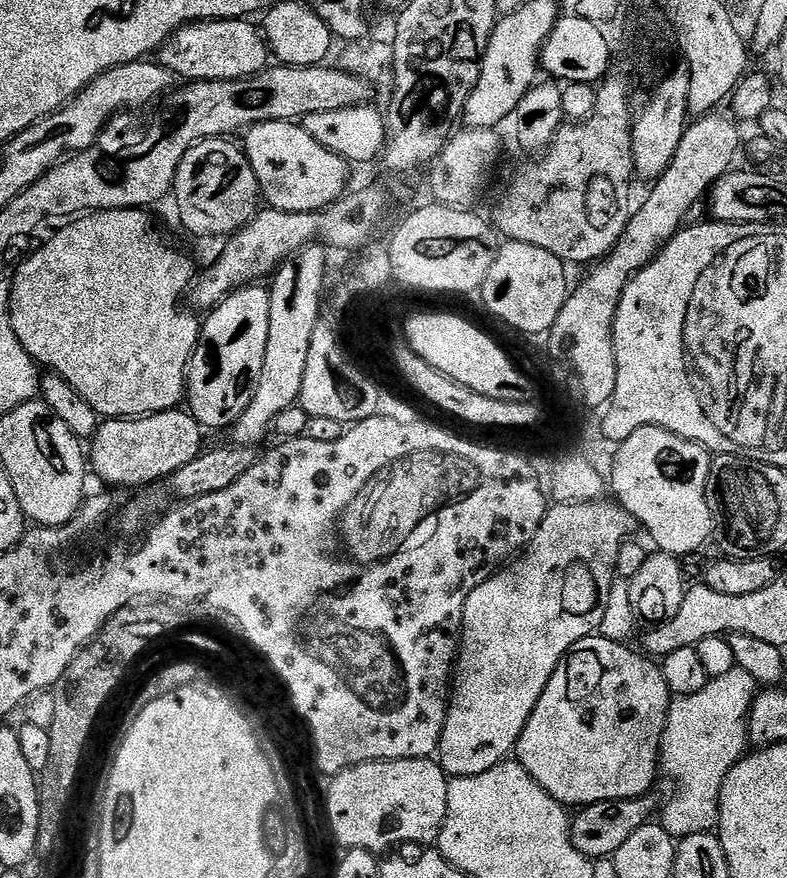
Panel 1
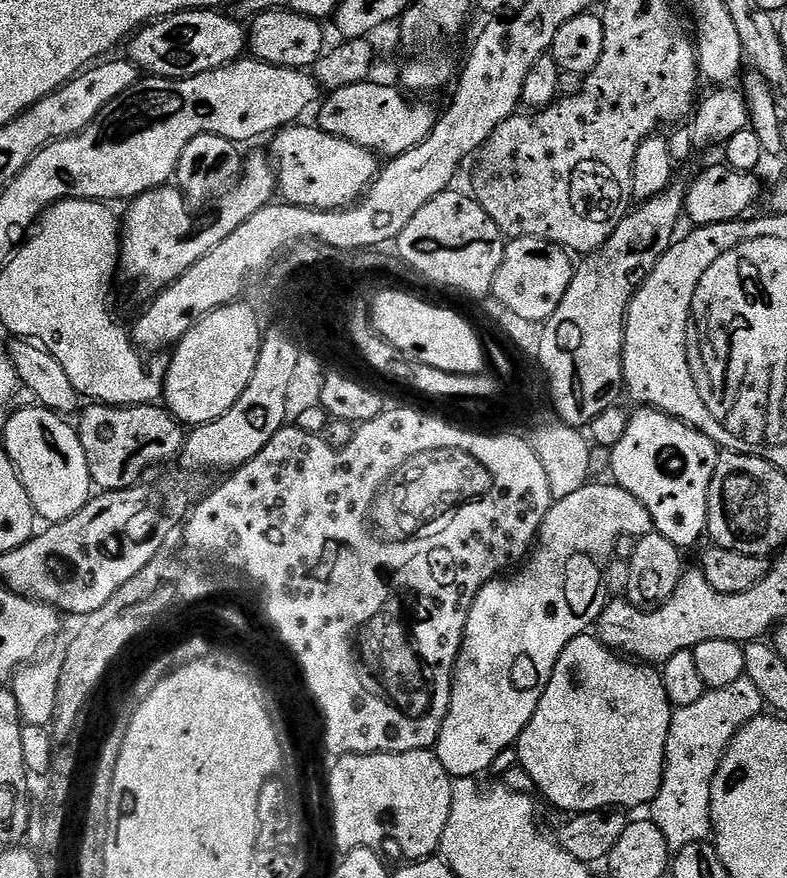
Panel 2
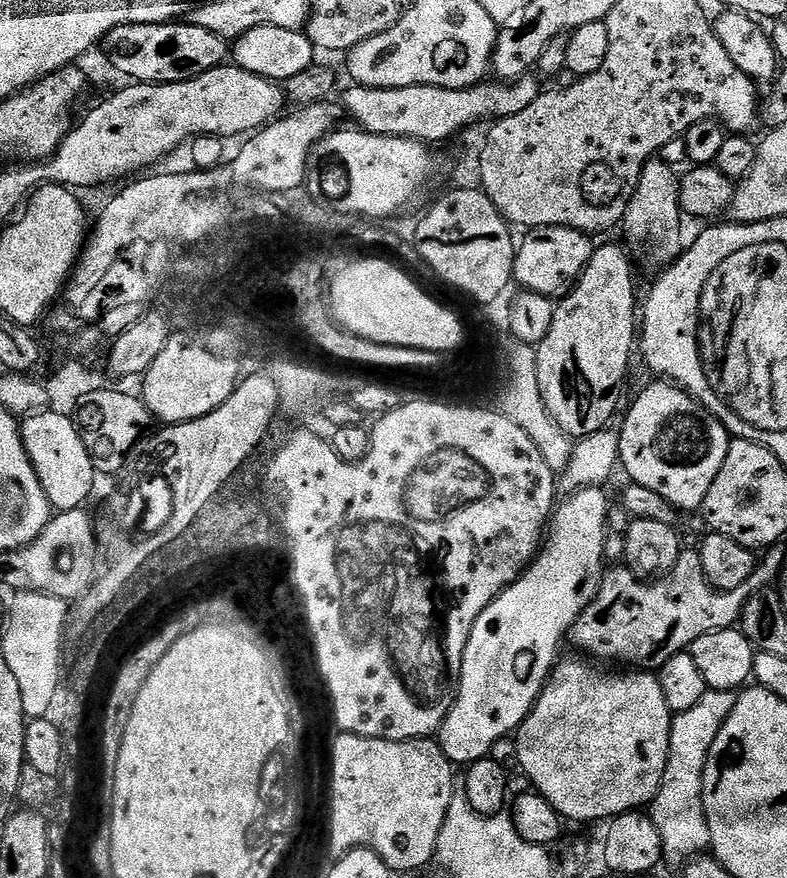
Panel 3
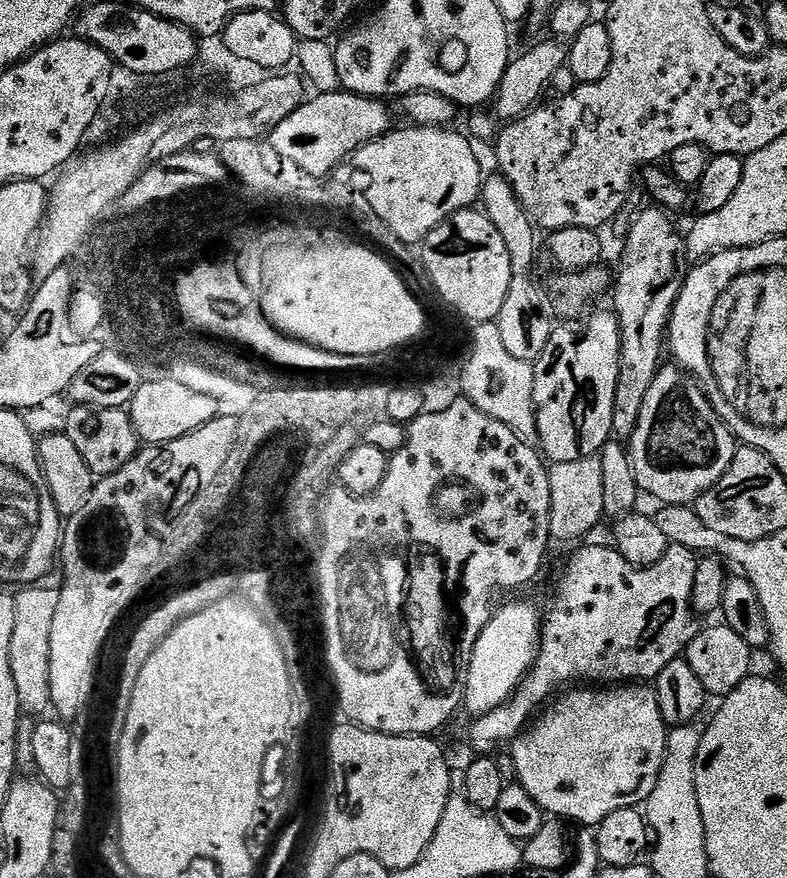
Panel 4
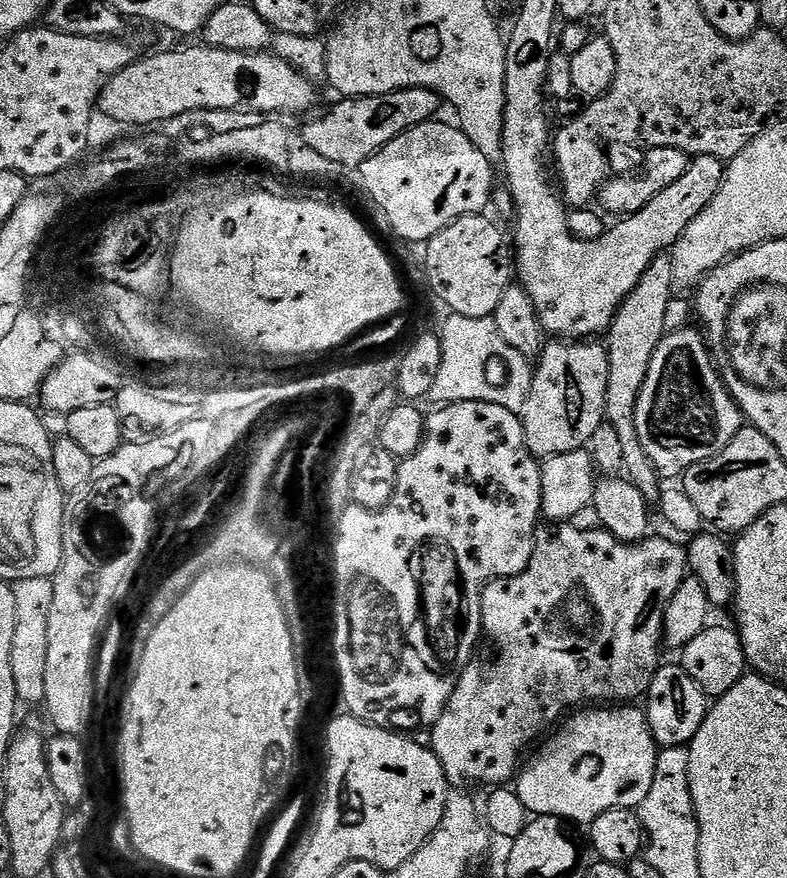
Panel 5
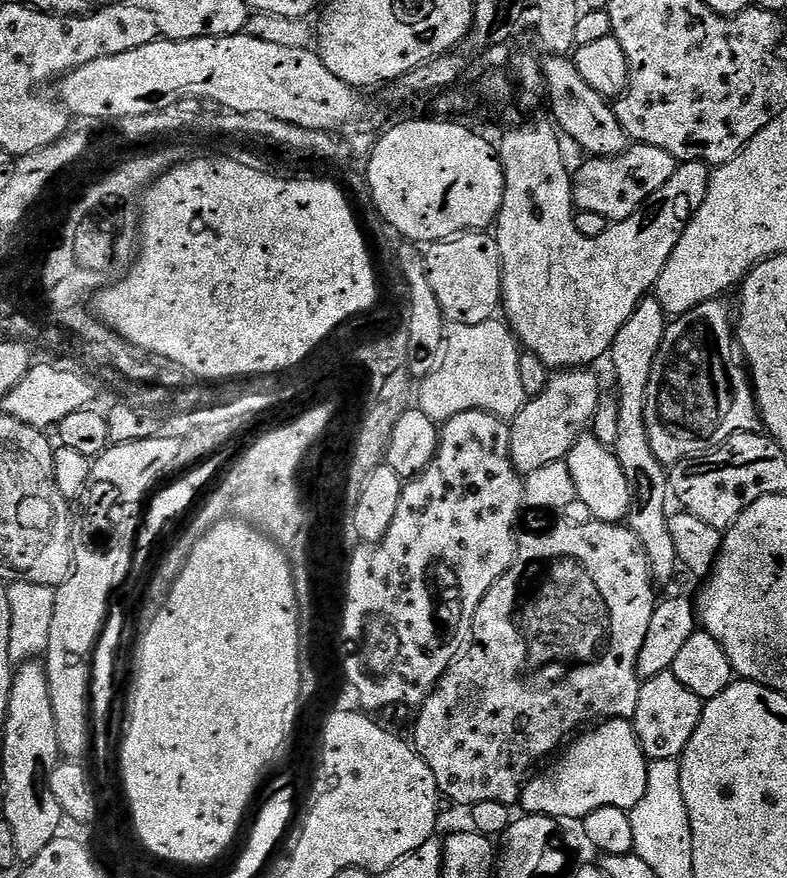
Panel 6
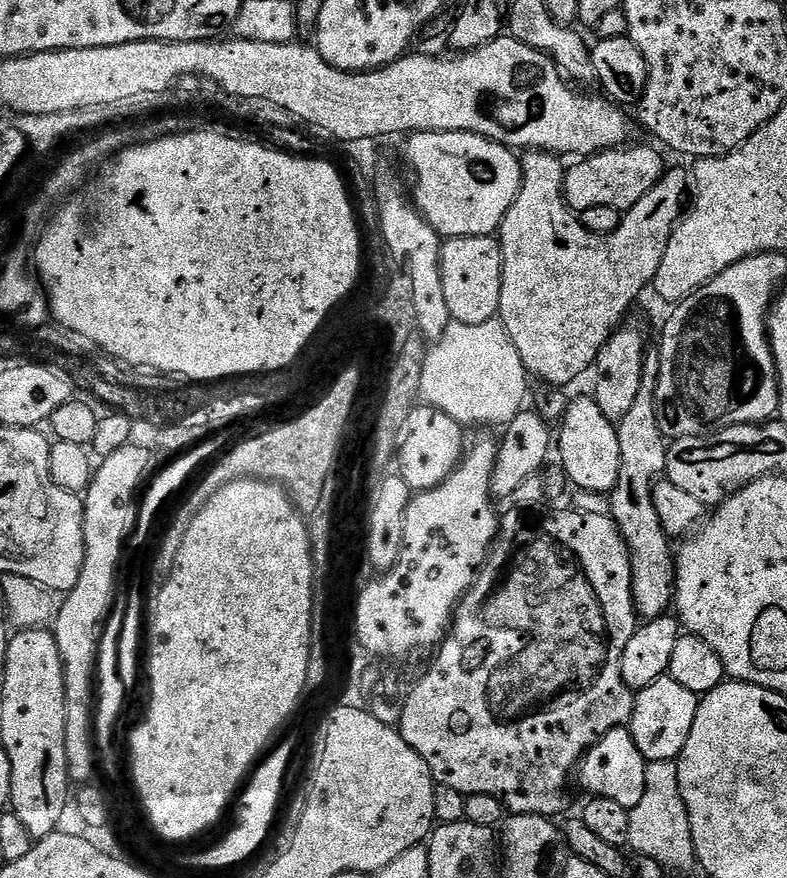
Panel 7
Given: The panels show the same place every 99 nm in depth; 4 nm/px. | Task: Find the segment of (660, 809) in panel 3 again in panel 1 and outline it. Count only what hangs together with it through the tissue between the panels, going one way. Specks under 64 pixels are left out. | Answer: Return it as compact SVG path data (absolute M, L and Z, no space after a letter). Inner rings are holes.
M736 667L730 670L730 674L711 677L707 686L698 690L698 694L673 699L668 708L668 724L664 727L664 737L660 743L660 768L668 771L669 778L676 783L676 793L669 798L662 817L664 829L674 838L712 832L719 825L722 786L726 782L726 774L730 774L730 770L749 747L748 716L752 713L752 703L757 695L758 685L754 677Z

